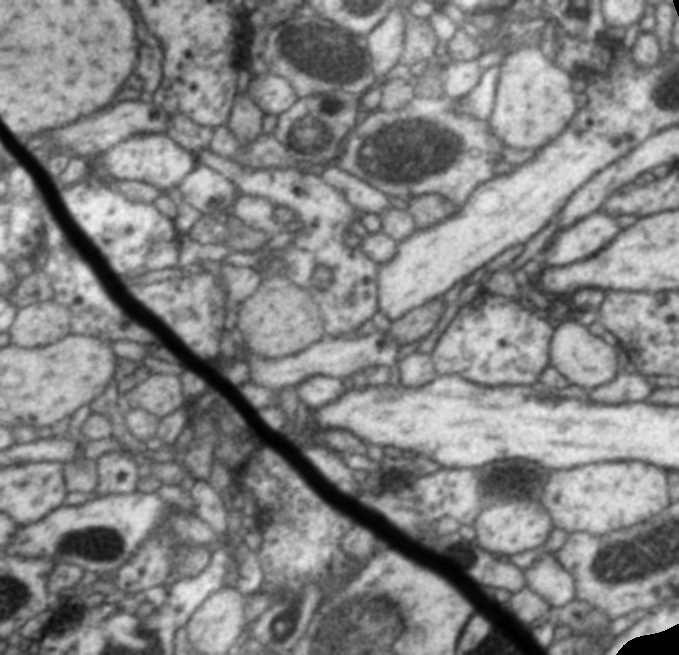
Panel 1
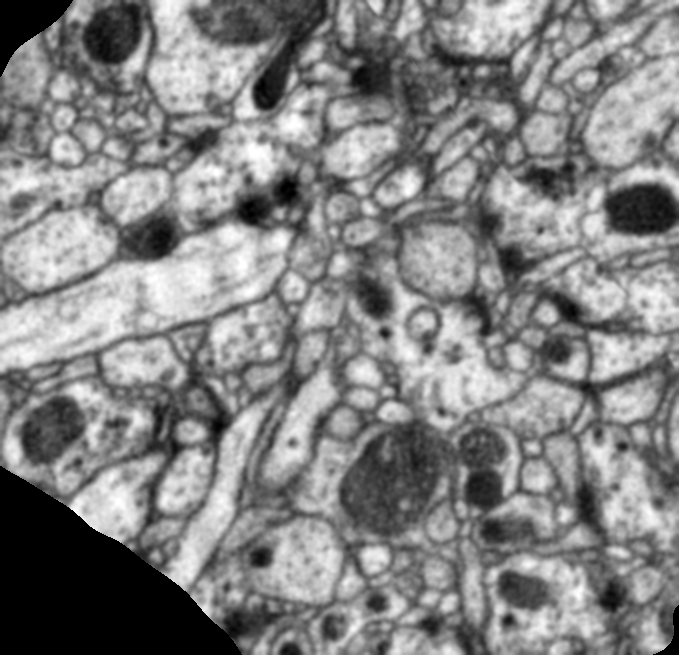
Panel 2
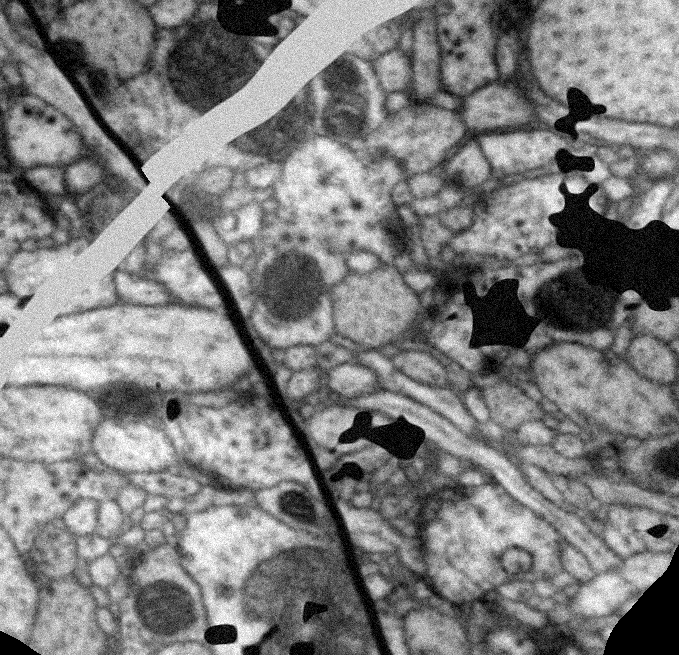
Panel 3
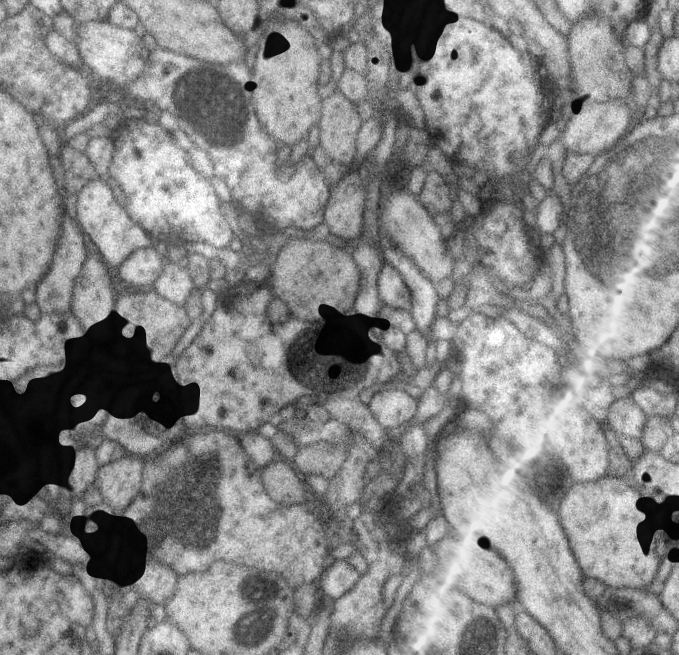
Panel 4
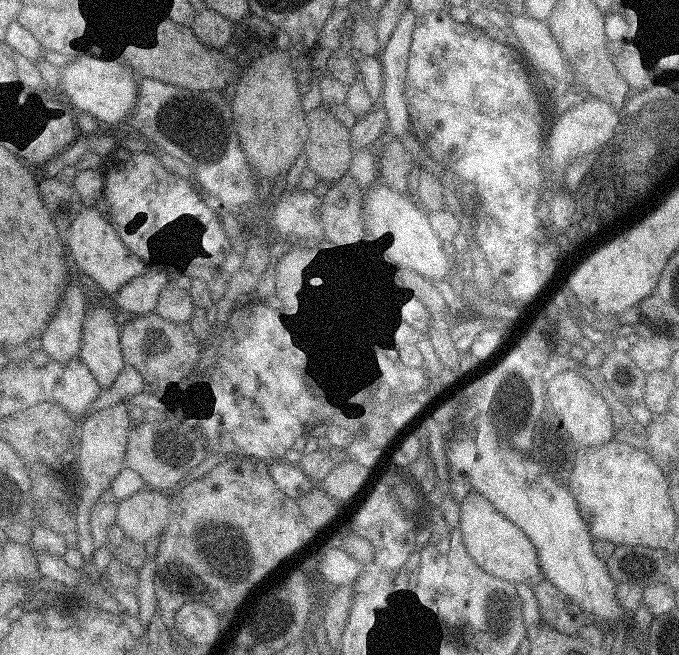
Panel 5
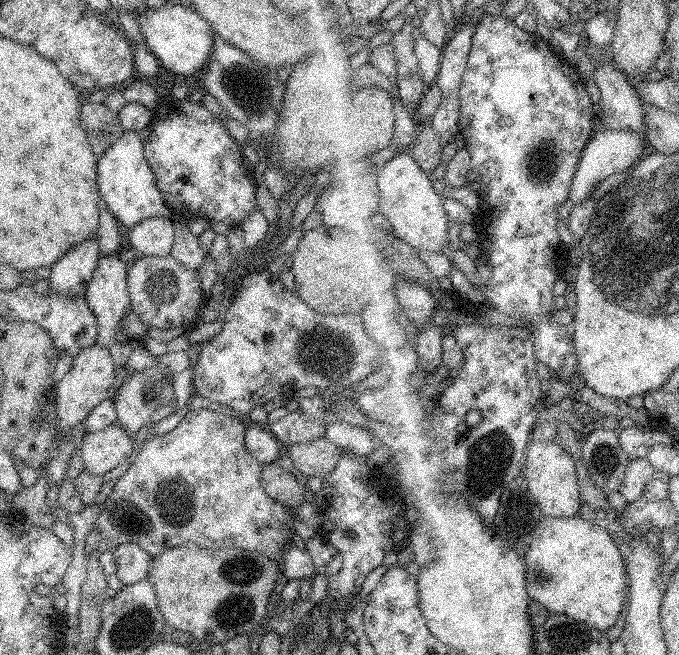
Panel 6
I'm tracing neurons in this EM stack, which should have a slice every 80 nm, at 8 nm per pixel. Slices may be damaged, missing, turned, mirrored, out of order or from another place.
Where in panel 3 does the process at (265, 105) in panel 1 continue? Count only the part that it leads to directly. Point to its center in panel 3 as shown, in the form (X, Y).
(394, 67)

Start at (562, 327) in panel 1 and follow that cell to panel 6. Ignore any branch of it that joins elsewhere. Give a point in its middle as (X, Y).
(457, 616)

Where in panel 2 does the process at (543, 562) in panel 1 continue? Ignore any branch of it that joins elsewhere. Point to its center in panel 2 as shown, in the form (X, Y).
(65, 150)

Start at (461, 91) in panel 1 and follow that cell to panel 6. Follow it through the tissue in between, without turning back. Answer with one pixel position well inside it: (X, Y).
(132, 562)

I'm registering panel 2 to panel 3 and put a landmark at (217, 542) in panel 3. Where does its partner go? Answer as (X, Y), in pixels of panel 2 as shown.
(182, 81)

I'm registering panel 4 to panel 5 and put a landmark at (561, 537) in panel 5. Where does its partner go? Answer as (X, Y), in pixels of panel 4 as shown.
(546, 570)

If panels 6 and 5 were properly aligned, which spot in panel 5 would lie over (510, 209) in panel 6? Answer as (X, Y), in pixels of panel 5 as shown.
(494, 211)

